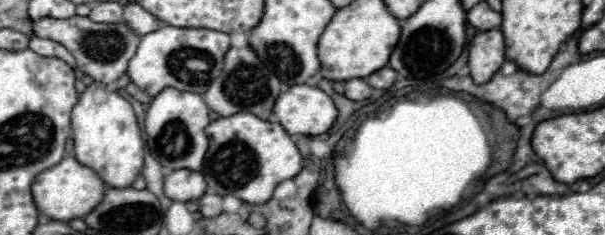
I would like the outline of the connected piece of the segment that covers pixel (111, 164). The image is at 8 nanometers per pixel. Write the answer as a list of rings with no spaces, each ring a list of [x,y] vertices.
[[[93,82],[79,96],[79,102],[71,112],[71,126],[75,158],[79,164],[91,168],[111,188],[127,188],[135,182],[143,168],[145,142],[133,108],[123,96],[105,90],[105,86],[99,82]]]

